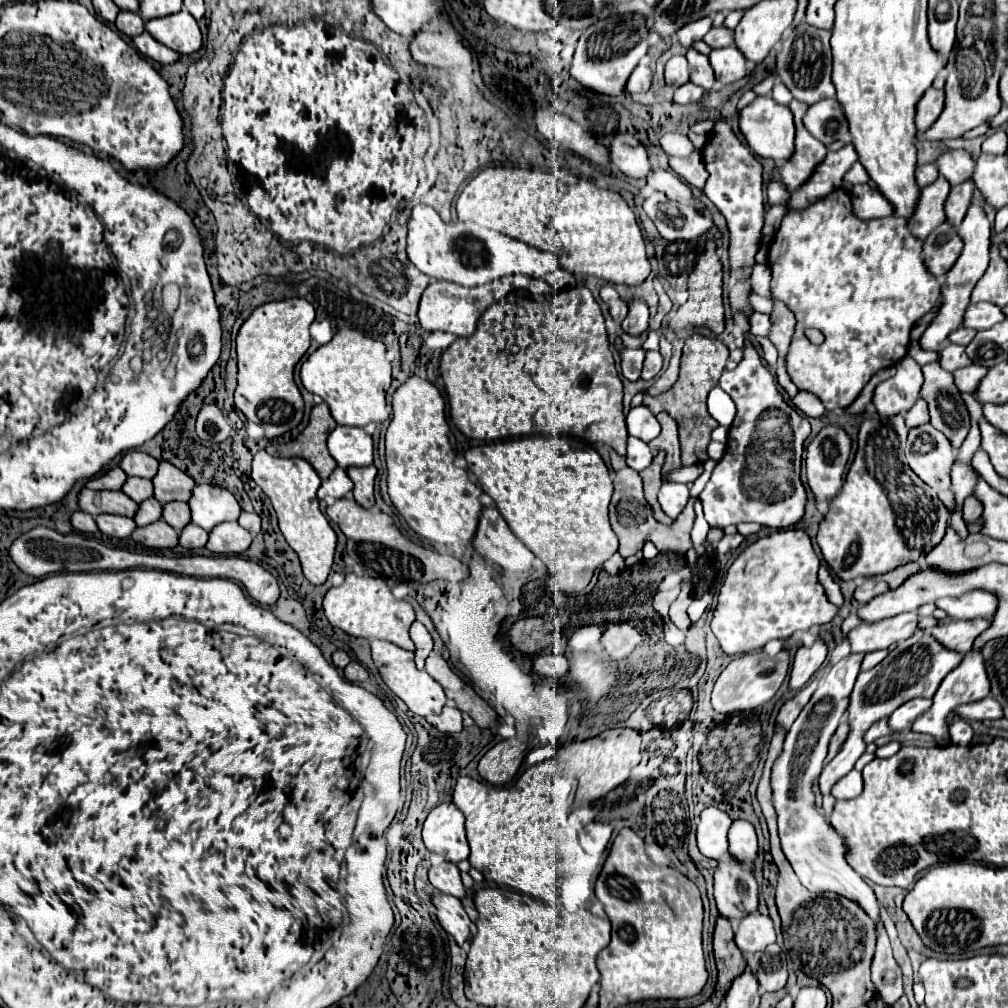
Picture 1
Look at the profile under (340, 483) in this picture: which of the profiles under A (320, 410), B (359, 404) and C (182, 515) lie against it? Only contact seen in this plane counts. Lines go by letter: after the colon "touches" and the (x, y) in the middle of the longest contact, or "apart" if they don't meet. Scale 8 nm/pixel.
A: touches (329, 474)
B: apart
C: apart

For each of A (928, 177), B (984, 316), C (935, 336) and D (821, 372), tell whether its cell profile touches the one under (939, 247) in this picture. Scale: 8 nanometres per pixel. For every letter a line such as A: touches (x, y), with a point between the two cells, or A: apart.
A: apart
B: apart
C: touches (960, 253)
D: touches (925, 264)

